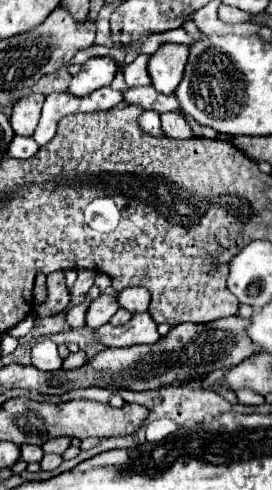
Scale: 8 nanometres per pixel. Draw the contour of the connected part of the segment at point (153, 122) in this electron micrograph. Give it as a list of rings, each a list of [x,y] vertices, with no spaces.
[[[145,110],[139,117],[138,123],[142,130],[155,137],[166,137],[161,129],[160,115],[152,110]]]

